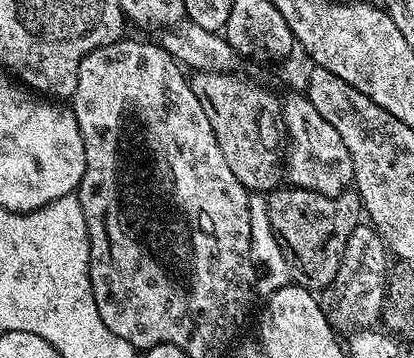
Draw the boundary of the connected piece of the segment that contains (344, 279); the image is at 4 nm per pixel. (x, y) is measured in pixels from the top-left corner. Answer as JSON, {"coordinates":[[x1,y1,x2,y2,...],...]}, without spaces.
{"coordinates":[[357,225,351,236,347,236,347,248,343,248,335,280,331,280,331,284,323,291,323,309,329,323,341,332,376,327,381,317,381,306,384,304,387,271,390,266,391,258,387,253,386,239,381,238,372,225]]}

